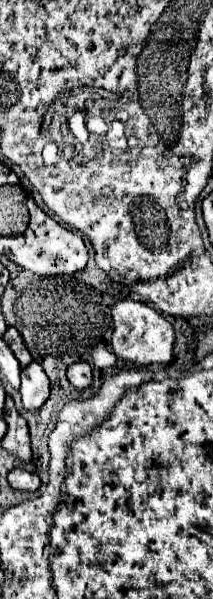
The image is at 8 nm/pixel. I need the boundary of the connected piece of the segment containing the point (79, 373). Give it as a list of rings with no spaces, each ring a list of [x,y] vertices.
[[[85,361],[73,363],[73,367],[67,369],[67,379],[75,389],[85,389],[91,383],[91,365]]]

